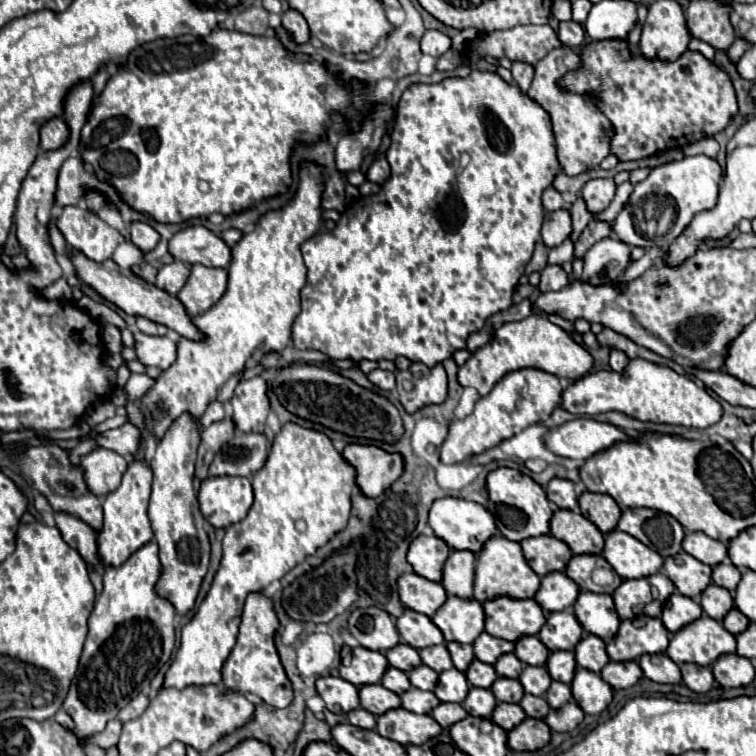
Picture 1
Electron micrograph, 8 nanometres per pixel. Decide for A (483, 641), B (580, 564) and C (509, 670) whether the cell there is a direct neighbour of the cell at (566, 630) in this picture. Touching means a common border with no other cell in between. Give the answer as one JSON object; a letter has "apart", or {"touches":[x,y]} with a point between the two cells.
{"A":"apart","B":"apart","C":"apart"}

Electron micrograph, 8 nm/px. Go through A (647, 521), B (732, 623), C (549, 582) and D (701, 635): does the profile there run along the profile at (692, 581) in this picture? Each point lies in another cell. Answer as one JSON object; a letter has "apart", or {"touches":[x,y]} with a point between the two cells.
{"A":{"touches":[673,555]},"B":"apart","C":"apart","D":"apart"}

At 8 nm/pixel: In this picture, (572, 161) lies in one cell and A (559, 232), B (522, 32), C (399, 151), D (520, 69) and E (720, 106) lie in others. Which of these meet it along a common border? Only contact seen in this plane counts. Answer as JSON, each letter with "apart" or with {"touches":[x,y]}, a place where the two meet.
{"A":"apart","B":{"touches":[547,54]},"C":{"touches":[552,127]},"D":{"touches":[532,79]},"E":{"touches":[587,94]}}

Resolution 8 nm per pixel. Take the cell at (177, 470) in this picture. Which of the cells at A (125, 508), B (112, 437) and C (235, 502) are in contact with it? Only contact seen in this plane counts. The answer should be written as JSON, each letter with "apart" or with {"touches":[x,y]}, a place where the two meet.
{"A":{"touches":[148,500]},"B":"apart","C":{"touches":[199,509]}}

